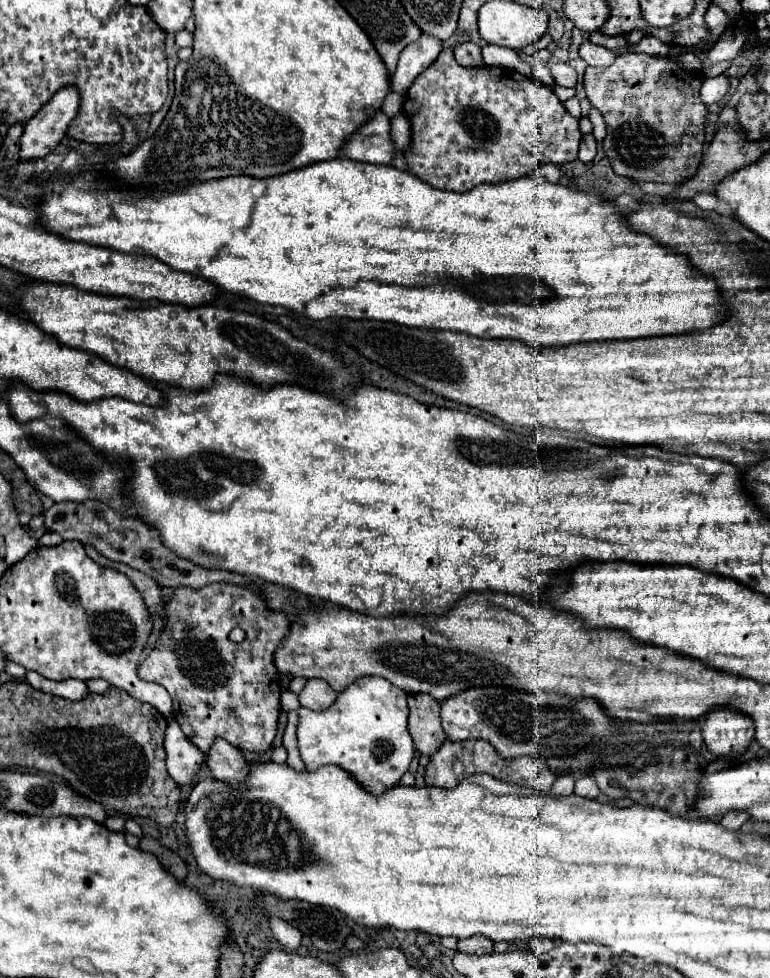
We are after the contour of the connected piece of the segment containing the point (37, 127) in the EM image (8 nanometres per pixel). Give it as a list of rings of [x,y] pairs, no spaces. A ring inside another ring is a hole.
[[[76,86],[60,88],[50,102],[46,102],[34,118],[30,118],[24,126],[24,134],[20,140],[20,158],[42,158],[52,148],[60,144],[68,126],[76,118],[80,108],[80,92]]]

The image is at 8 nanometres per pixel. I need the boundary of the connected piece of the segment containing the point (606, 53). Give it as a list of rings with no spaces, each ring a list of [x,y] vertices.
[[[590,40],[584,42],[580,46],[580,56],[586,60],[588,66],[600,66],[600,68],[606,68],[610,66],[616,58],[618,58],[618,52],[614,50],[608,50],[604,46],[598,46],[598,44],[592,44]]]

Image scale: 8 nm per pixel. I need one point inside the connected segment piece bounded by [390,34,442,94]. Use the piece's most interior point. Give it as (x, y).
(420, 54)

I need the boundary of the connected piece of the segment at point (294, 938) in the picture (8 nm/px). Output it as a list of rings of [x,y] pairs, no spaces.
[[[270,918],[270,928],[274,932],[274,938],[290,948],[290,950],[296,950],[300,946],[300,932],[296,928],[292,928],[290,924],[284,924],[284,920],[278,920],[278,918]]]

